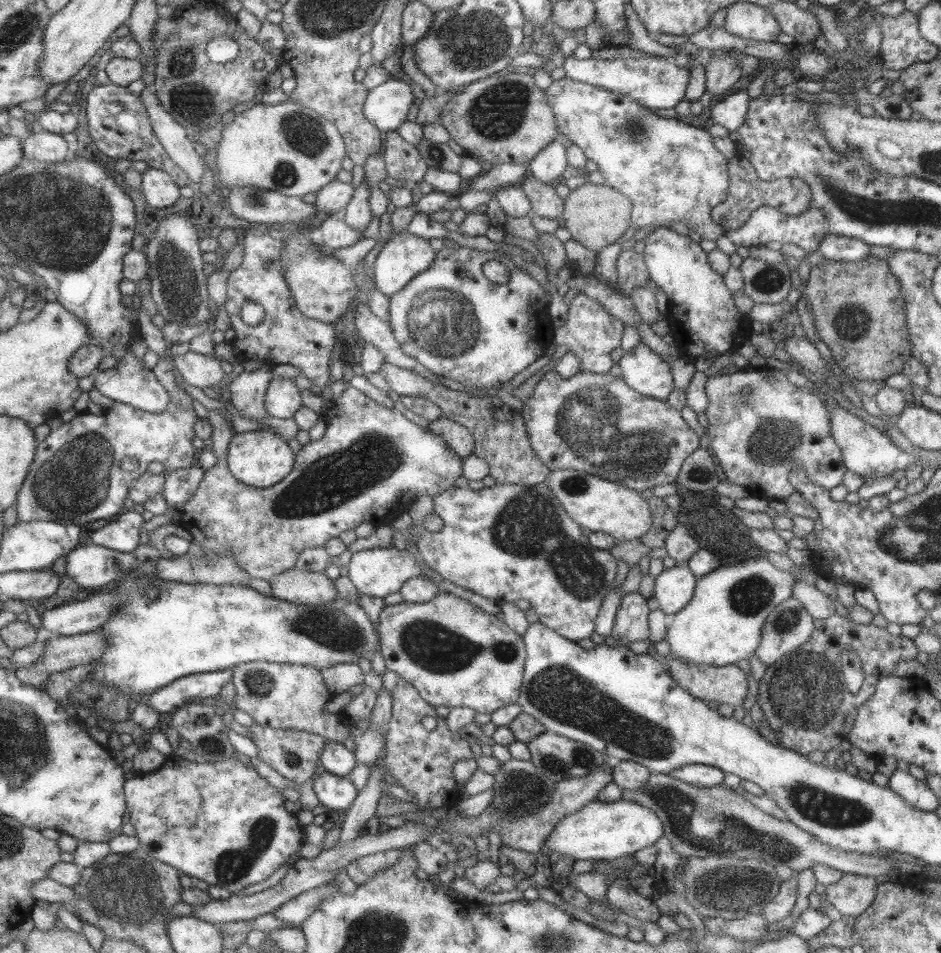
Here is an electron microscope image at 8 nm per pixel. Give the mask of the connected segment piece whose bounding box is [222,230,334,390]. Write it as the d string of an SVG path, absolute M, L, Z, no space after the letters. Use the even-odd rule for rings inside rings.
M249 234L241 240L244 248L242 261L232 270L226 281L226 298L223 308L229 316L235 337L230 342L234 361L258 361L268 366L288 364L299 370L299 376L308 378L313 385L322 387L329 380L329 360L334 346L334 328L331 323L318 322L299 313L297 306L282 277L278 254L282 247L281 238L271 234ZM247 302L257 302L263 307L265 316L257 326L245 326L239 310Z

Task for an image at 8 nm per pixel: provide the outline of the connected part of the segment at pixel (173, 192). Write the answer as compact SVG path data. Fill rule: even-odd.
M149 167L142 172L140 191L151 208L173 206L179 196L179 187L163 170Z

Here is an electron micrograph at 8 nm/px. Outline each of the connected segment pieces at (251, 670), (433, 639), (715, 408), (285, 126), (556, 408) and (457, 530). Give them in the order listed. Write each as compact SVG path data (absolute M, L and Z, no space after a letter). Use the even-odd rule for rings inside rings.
M249 661L236 664L230 673L230 682L237 694L231 702L237 710L246 712L257 724L278 729L306 730L327 741L339 743L350 735L349 726L337 714L323 711L323 704L333 694L316 668L310 665Z
M441 589L427 602L402 601L383 605L377 617L376 632L378 651L386 670L393 671L397 678L406 680L431 706L446 706L449 709L464 706L479 714L490 715L494 710L517 700L526 657L522 636L511 630L499 615L481 611L467 599Z
M749 367L733 374L713 375L704 384L708 400L704 410L709 424L706 428L708 449L718 464L722 478L746 488L750 496L766 500L781 500L795 491L788 481L788 476L795 468L801 468L814 485L828 491L841 484L846 470L839 446L831 437L828 409L822 403L823 399L805 388L795 387L785 376L776 369ZM743 388L750 389L746 397L741 394Z
M288 98L277 104L255 103L235 114L220 132L215 158L222 190L249 185L301 197L335 179L345 149L332 122Z
M547 372L534 387L531 397L527 398L520 410L520 417L523 418L523 427L525 427L525 435L529 439L529 446L533 449L536 458L538 458L543 466L546 466L550 471L561 469L573 469L594 474L596 477L618 482L627 488L641 492L648 487L657 485L671 485L674 482L677 471L681 466L684 458L687 458L699 446L699 438L697 434L685 424L681 418L679 410L671 407L667 400L655 400L635 392L629 388L627 383L620 376L611 376L611 374L593 374L591 372L577 372L574 376L563 378L557 372Z
M541 481L535 483L533 486L495 483L490 487L483 487L479 490L471 490L469 487L459 488L452 486L445 490L445 492L432 497L432 503L432 512L439 516L443 522L442 529L435 532L424 530L421 538L416 543L419 556L421 556L421 560L423 560L428 569L435 571L443 580L452 582L457 586L461 586L461 588L471 590L471 592L479 594L479 596L490 598L498 603L507 601L533 608L543 626L554 630L559 636L567 640L577 642L579 639L589 638L589 635L593 634L595 619L603 597L608 593L609 589L613 588L617 566L615 565L615 558L608 550L601 550L590 545L588 538L579 530L580 526L569 518L560 502L549 490L547 483Z

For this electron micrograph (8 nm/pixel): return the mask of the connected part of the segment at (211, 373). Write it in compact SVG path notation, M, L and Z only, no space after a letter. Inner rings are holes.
M187 352L183 356L174 356L173 367L177 369L184 382L197 388L213 387L224 377L222 361L217 357L203 356Z

